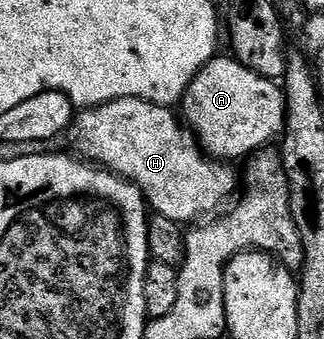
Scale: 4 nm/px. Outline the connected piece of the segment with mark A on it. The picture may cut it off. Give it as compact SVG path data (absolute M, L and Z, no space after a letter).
M226 57L212 58L209 64L205 64L205 68L201 68L201 72L197 72L197 76L183 93L181 114L204 154L216 160L235 160L231 158L243 160L256 154L258 150L270 147L274 143L271 141L274 138L276 141L282 135L287 115L287 102L283 98L278 81L257 76L257 72L245 68L241 63L236 62L234 57Z

